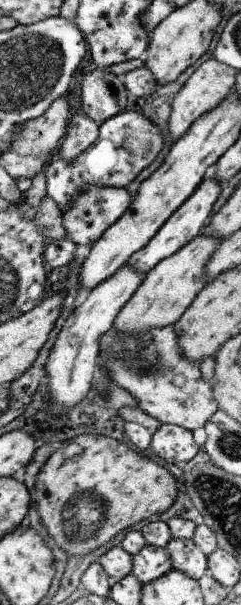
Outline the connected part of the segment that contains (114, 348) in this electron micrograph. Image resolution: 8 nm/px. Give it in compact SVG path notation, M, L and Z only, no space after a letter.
M174 323L141 333L119 333L111 327L99 337L98 369L103 367L110 381L126 389L135 399L135 405L160 424L177 425L192 431L203 427L218 409L211 384L203 381L199 364L189 361L181 353Z

